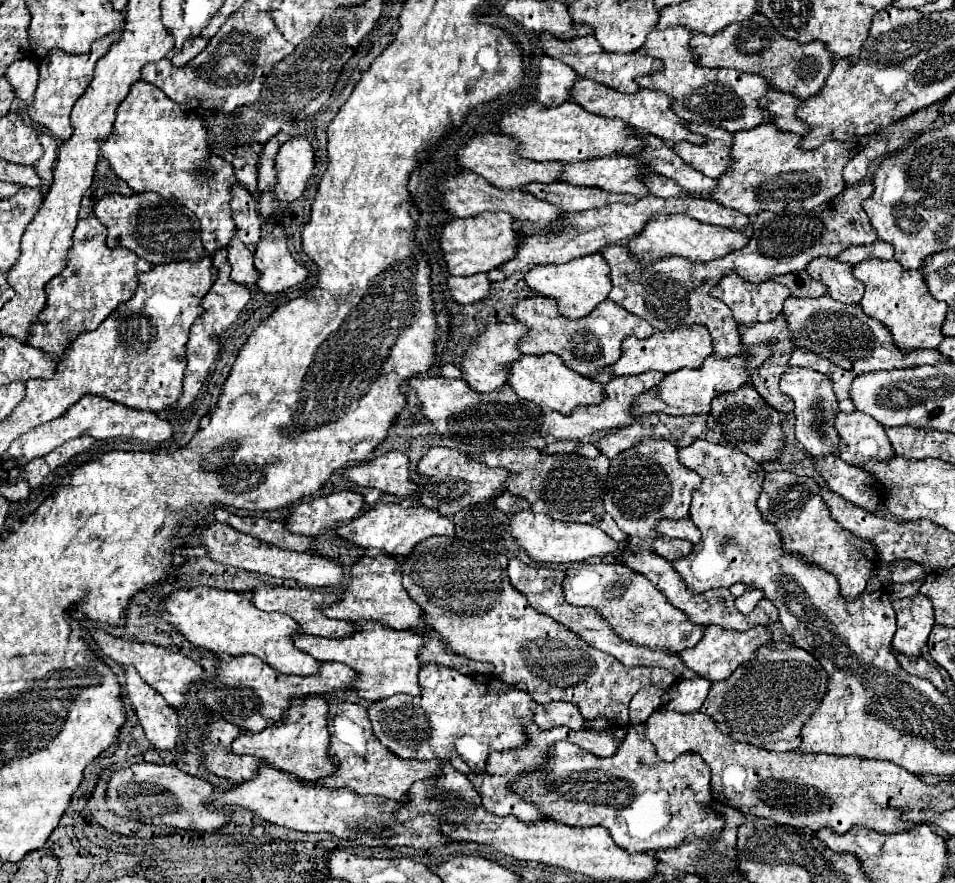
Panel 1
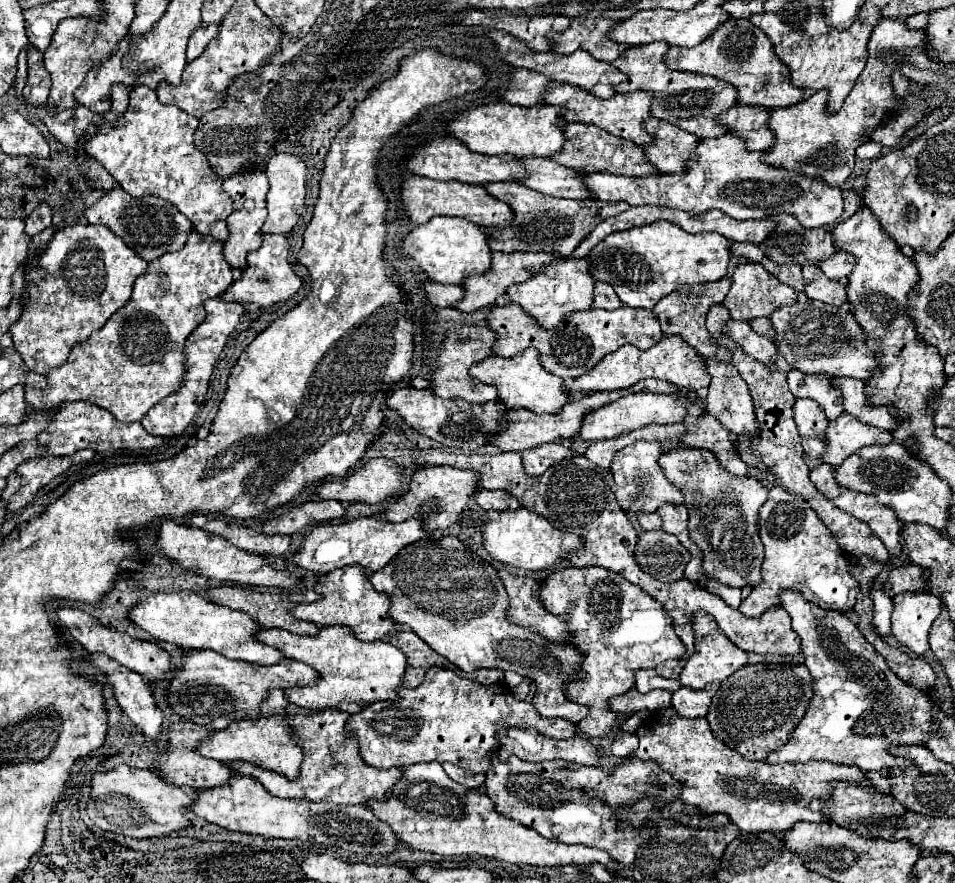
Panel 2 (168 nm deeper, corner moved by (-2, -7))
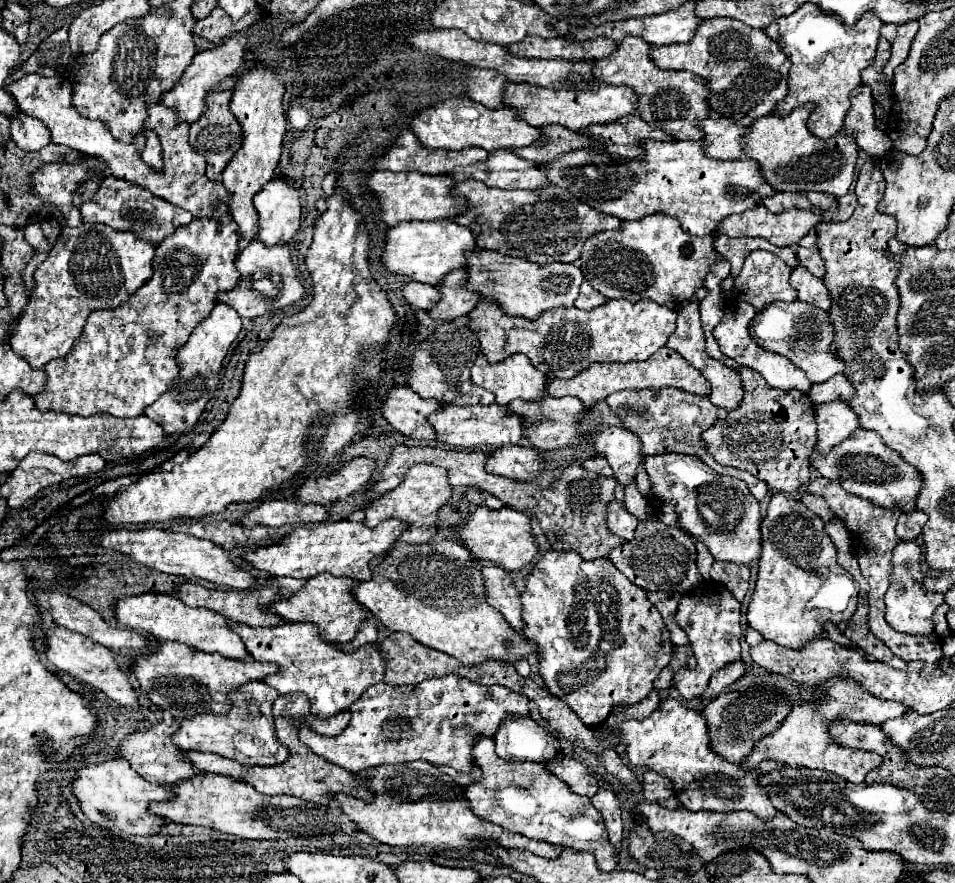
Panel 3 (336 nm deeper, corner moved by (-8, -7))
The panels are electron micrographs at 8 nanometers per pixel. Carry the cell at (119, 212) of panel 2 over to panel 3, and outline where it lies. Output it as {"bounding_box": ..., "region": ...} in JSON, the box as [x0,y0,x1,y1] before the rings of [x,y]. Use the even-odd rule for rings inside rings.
{"bounding_box":[80,176,192,244],"region":[[[106,176],[104,182],[100,184],[98,192],[80,206],[80,216],[82,222],[90,222],[90,224],[106,224],[110,228],[116,230],[130,230],[134,232],[138,238],[150,240],[152,244],[160,244],[168,234],[172,234],[178,226],[184,226],[192,220],[192,214],[150,194],[148,190],[130,184],[126,180],[120,180],[116,176]]]}

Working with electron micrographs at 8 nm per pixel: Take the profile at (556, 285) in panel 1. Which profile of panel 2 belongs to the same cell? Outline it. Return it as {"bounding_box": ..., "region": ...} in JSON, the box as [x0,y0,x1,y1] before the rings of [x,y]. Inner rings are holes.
{"bounding_box":[508,258,596,328],"region":[[[570,258],[566,262],[558,262],[558,266],[550,266],[550,270],[544,270],[542,274],[534,274],[534,278],[528,278],[522,284],[510,286],[508,294],[512,302],[520,304],[528,314],[532,314],[540,326],[554,328],[572,312],[594,308],[594,284],[596,280],[586,258]]]}

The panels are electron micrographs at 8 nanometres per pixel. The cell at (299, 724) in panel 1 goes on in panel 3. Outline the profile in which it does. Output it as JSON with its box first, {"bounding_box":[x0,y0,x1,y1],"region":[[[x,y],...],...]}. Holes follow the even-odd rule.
{"bounding_box":[172,682,288,766],"region":[[[248,682],[242,688],[232,690],[228,698],[232,700],[232,708],[226,714],[196,714],[178,720],[178,730],[172,734],[174,746],[180,750],[220,754],[252,766],[276,766],[284,762],[288,758],[288,748],[278,742],[272,716],[272,702],[278,698],[278,692],[264,682]]]}

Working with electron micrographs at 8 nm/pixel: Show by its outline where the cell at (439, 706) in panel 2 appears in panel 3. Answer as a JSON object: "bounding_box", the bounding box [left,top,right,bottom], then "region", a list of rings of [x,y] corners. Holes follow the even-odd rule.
{"bounding_box":[298,674,530,772],"region":[[[456,674],[424,680],[416,686],[394,686],[378,682],[362,692],[362,696],[350,706],[350,712],[352,718],[344,732],[332,738],[316,734],[312,728],[308,728],[306,722],[298,726],[298,738],[300,742],[304,742],[304,746],[308,746],[324,760],[346,768],[348,772],[360,772],[380,764],[400,764],[412,760],[426,760],[434,766],[452,766],[456,772],[468,772],[468,766],[474,764],[470,750],[480,734],[496,734],[502,718],[506,716],[530,716],[528,698],[524,698],[524,694],[516,694],[504,686],[480,686]]]}

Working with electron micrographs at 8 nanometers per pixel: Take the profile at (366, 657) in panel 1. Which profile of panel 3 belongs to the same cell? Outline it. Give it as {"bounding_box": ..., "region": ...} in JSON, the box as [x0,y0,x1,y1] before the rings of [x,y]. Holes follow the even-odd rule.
{"bounding_box":[230,622,384,718],"region":[[[230,622],[230,626],[242,638],[252,660],[274,662],[278,666],[278,672],[266,676],[264,682],[276,688],[280,694],[304,692],[310,698],[312,714],[320,718],[330,718],[340,710],[348,710],[368,686],[380,682],[384,676],[384,658],[378,646],[364,646],[356,650],[356,654],[348,654],[338,650],[336,644],[320,640],[318,630],[312,624],[286,622],[272,628],[252,628],[246,624],[236,624],[234,628],[234,622]]]}

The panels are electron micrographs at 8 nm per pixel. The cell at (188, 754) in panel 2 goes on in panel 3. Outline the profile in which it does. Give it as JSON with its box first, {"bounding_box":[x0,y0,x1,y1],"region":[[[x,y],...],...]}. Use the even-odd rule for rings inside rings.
{"bounding_box":[116,722,198,786],"region":[[[158,722],[148,730],[136,730],[136,732],[128,734],[124,738],[124,742],[116,750],[116,756],[122,756],[124,760],[128,760],[132,770],[138,772],[142,778],[146,778],[152,784],[170,786],[170,784],[176,784],[182,778],[190,778],[190,776],[194,776],[198,772],[194,770],[194,766],[190,766],[188,762],[182,760],[182,750],[172,746],[170,736],[174,734],[174,730],[176,730],[176,722],[170,724],[170,726],[164,724],[164,722]]]}

